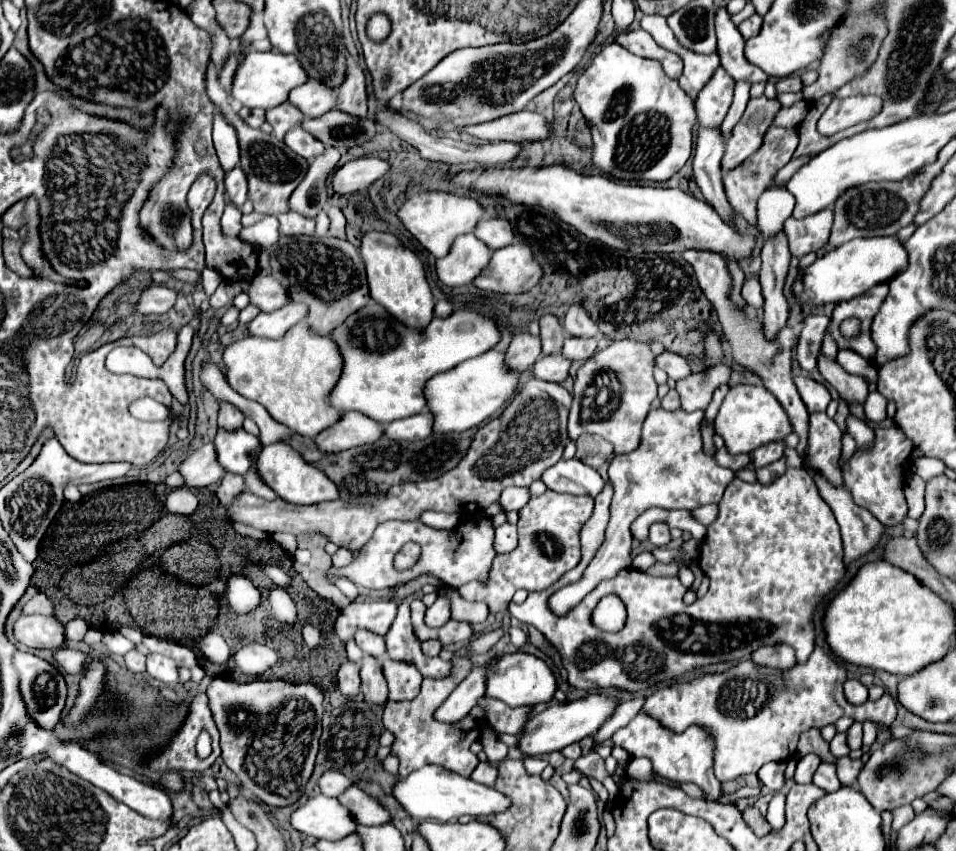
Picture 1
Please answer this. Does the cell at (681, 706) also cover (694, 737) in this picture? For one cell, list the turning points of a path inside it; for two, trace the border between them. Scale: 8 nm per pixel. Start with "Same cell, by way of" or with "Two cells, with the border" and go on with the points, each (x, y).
Two cells, with the border (641, 711), (658, 720), (662, 726), (675, 734), (683, 733), (692, 725), (704, 727), (713, 737), (714, 776), (723, 782)

